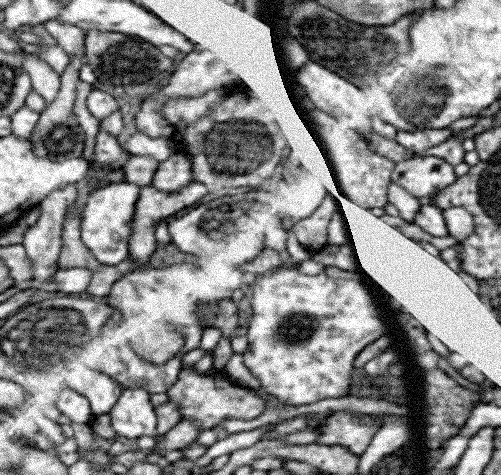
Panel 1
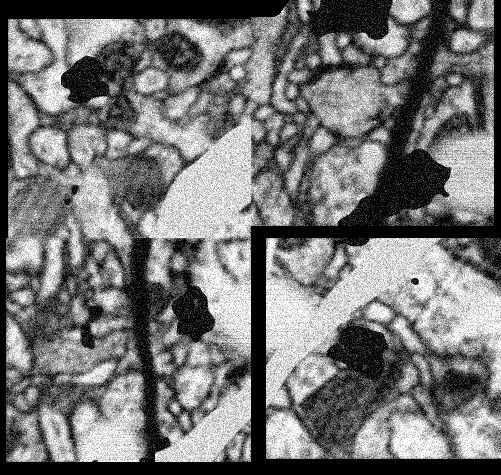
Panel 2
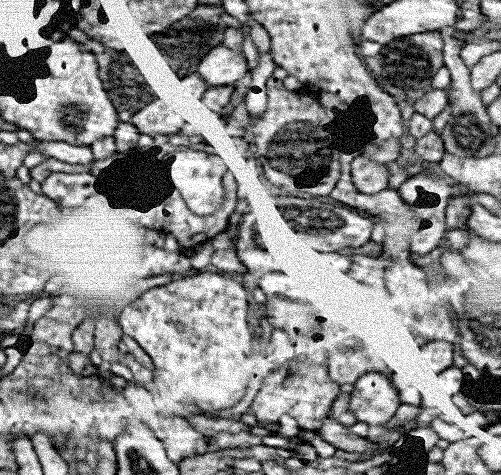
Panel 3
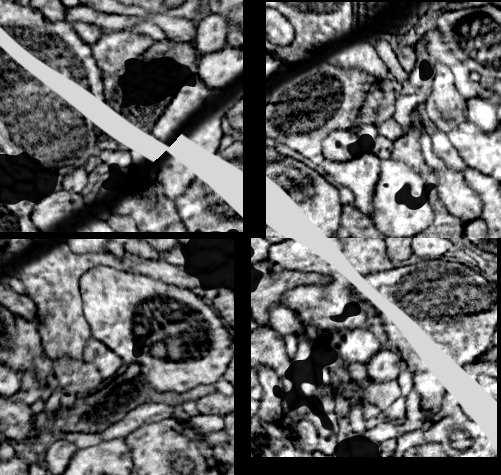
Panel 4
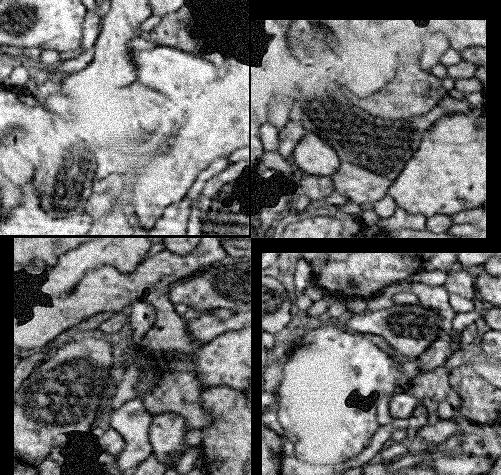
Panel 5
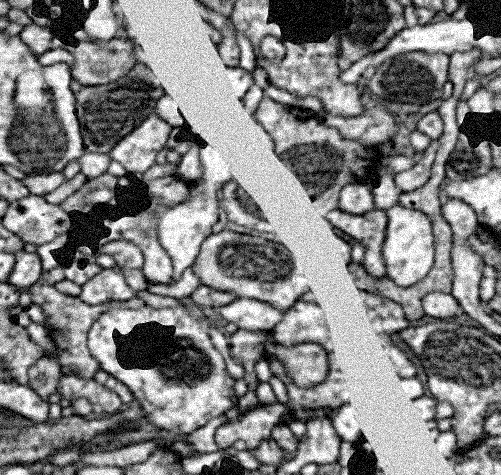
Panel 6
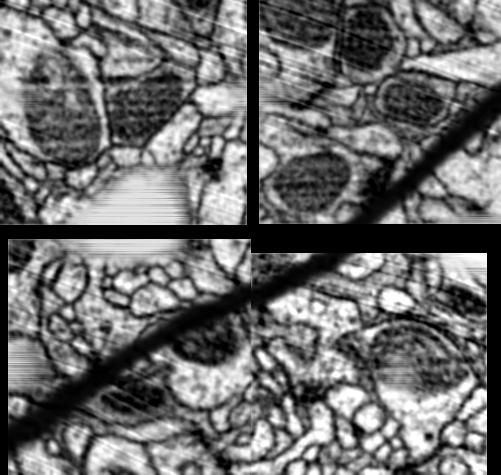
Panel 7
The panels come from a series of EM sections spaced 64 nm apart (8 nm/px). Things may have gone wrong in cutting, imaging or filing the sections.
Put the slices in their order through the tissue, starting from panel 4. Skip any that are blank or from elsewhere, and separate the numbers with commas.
4, 7, 6, 1, 3, 2, 5

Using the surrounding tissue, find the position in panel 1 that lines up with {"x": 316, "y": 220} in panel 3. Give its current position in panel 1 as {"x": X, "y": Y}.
{"x": 223, "y": 223}

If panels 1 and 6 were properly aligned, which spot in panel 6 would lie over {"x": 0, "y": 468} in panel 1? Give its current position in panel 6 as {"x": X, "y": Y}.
{"x": 496, "y": 474}

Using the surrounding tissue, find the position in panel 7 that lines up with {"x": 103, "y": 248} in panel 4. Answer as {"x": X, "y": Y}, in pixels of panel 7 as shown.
{"x": 166, "y": 306}

